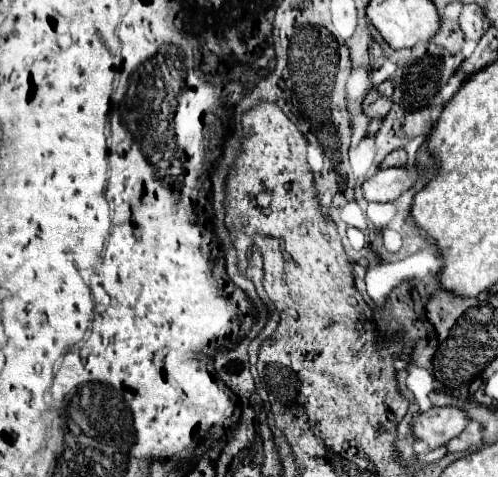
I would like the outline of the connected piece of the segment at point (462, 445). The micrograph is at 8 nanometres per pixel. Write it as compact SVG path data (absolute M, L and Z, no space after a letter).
M469 421L463 433L447 445L447 453L463 453L469 449L479 449L479 447L481 447L481 427L475 421Z

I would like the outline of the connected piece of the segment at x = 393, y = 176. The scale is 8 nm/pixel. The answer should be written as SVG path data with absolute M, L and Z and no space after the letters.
M413 165L379 169L373 177L369 177L363 183L365 201L375 201L375 203L395 201L403 191L407 191L415 183L415 179L409 175L411 167Z

